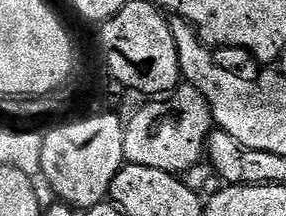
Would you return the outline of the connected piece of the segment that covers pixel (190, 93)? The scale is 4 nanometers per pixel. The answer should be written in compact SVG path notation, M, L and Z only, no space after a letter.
M183 84L158 100L147 100L125 126L124 159L133 166L161 168L176 176L204 161L209 139L213 134L213 119L207 101L192 86Z

